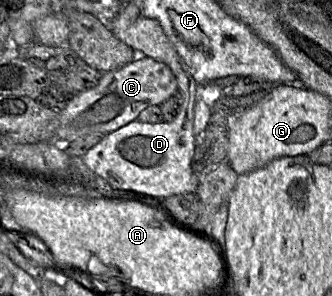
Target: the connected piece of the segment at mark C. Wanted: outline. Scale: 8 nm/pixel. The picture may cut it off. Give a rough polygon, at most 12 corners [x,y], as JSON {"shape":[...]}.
{"shape":[[147,56],[102,73],[59,111],[55,140],[108,134],[177,89]]}

